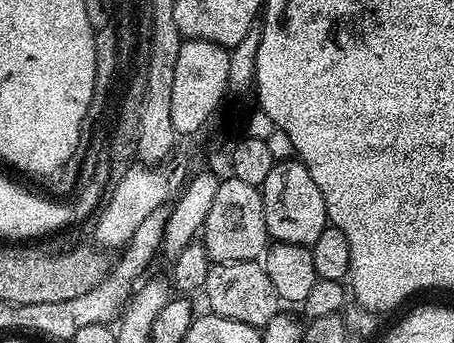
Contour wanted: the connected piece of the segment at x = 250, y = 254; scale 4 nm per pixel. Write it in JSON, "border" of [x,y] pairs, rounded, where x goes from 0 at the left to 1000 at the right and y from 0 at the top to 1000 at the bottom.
{"border":[[[511,510],[500,513],[500,528],[496,519],[480,542],[476,580],[467,592],[467,615],[458,615],[458,638],[445,659],[441,703],[454,717],[454,741],[463,746],[465,764],[507,773],[515,761],[568,761],[590,723],[586,641],[577,612],[577,566],[570,542],[529,534],[529,522]]]}

